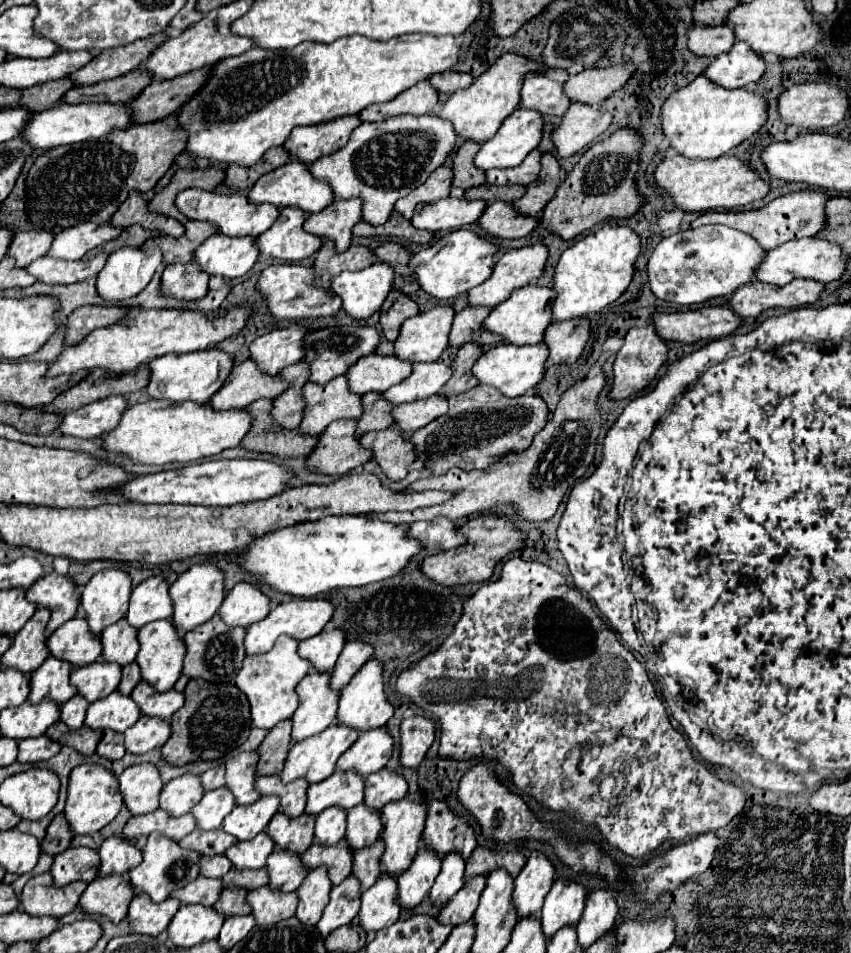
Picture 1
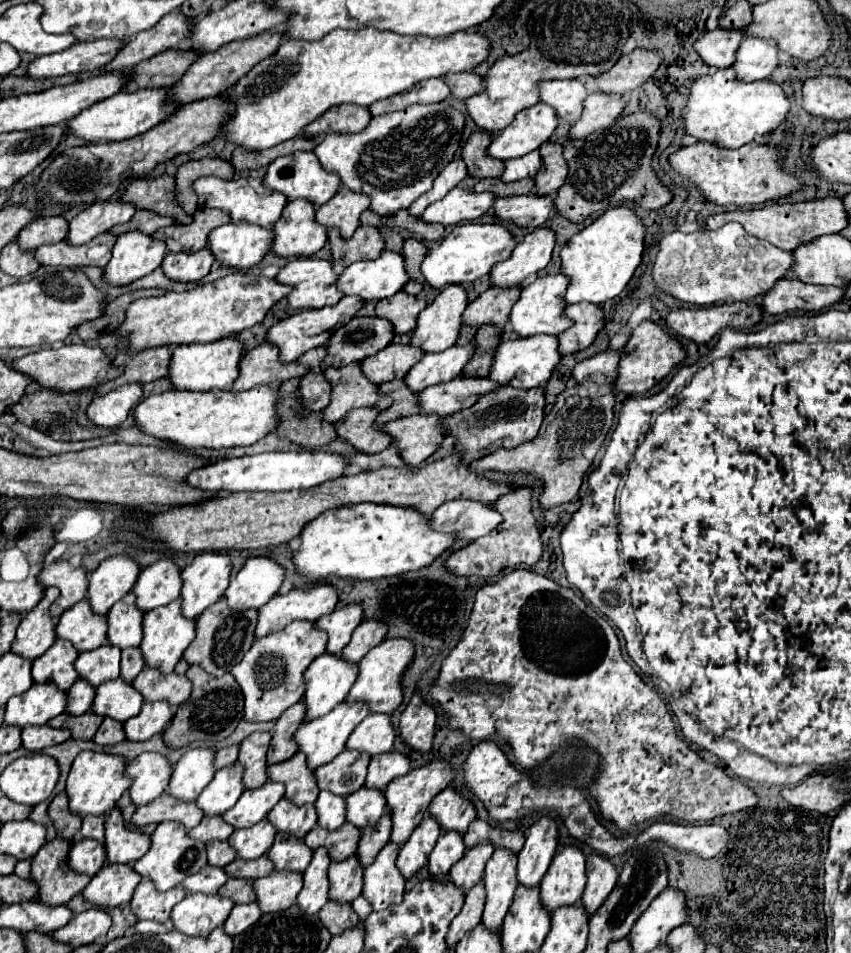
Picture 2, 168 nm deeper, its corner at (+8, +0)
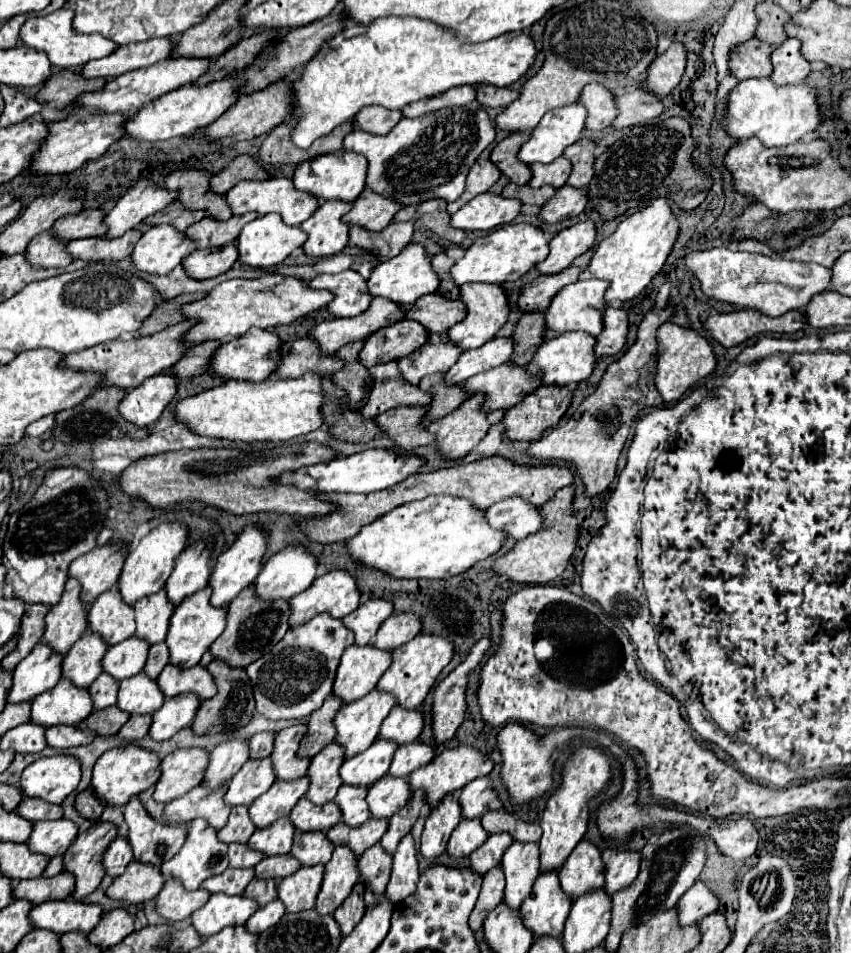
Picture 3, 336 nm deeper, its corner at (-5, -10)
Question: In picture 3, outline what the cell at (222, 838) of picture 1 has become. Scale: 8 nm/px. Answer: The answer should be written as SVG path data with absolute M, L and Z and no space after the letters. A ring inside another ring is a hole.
M233 806L231 808L231 816L225 828L219 830L219 840L225 844L231 842L241 842L245 844L249 840L249 836L255 832L255 824L249 818L249 808L247 806Z

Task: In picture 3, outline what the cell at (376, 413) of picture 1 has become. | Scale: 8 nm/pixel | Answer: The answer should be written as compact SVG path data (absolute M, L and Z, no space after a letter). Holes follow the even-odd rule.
M431 374L423 378L419 382L419 388L433 394L429 414L425 416L427 422L433 422L443 418L445 414L451 414L463 404L463 400L467 400L463 398L463 390L459 390L459 386L447 386L447 382L443 382L443 374Z

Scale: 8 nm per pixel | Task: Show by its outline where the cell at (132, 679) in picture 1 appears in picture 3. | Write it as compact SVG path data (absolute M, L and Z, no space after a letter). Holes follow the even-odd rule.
M159 642L155 646L151 646L149 650L149 658L147 658L147 664L145 664L145 674L149 678L157 678L161 674L161 670L165 668L165 664L169 662L169 654L167 654L167 644L165 642Z

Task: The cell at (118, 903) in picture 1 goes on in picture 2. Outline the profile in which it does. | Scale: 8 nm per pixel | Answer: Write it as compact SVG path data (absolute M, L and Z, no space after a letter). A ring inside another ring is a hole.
M106 864L94 874L82 896L98 908L114 908L130 902L138 882L140 876L128 864Z

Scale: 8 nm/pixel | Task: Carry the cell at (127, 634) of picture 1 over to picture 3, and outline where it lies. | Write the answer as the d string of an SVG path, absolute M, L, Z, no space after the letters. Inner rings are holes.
M163 590L135 602L135 636L145 638L149 644L163 642L169 630L169 618L173 610L175 606L167 602L167 594L163 594Z

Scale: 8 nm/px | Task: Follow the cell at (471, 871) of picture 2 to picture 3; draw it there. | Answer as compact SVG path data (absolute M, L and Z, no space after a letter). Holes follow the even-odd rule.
M491 834L487 842L483 842L483 846L479 846L479 850L475 850L475 854L469 856L471 868L479 874L485 874L487 870L495 868L511 842L513 842L511 834L495 834L495 836Z

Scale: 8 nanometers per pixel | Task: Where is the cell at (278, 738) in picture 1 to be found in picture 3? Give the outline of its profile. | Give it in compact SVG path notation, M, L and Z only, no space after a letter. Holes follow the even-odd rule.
M335 694L327 696L323 706L319 710L315 710L315 714L311 714L307 718L307 726L309 732L307 736L301 740L301 748L299 748L299 756L307 756L313 758L317 752L321 752L329 742L333 742L335 732L333 732L333 716L337 714L337 710L341 708L343 700Z

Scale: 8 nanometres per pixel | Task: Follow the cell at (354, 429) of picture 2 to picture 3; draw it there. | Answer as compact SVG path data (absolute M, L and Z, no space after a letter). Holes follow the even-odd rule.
M399 406L379 414L377 424L401 450L411 452L435 440L435 434L425 430L427 424L423 422L423 414L427 414L427 406Z

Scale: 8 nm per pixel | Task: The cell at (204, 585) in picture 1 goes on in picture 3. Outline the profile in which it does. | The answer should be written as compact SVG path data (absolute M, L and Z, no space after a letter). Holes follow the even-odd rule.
M247 524L243 532L237 536L237 540L217 558L217 564L209 578L209 584L213 588L213 596L211 596L213 606L227 606L243 588L255 582L257 574L261 572L265 550L267 550L267 536L263 528L259 524Z

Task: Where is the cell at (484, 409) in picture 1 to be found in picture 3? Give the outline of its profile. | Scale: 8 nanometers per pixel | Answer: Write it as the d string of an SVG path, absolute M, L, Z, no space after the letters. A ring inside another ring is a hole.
M541 386L503 416L507 436L519 442L533 442L549 426L557 426L573 400L573 392L563 386Z

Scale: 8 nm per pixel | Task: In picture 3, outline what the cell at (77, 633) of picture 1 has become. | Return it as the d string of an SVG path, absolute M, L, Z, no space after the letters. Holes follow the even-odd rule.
M119 588L103 592L89 608L89 630L103 636L107 644L135 634L135 610L119 598Z

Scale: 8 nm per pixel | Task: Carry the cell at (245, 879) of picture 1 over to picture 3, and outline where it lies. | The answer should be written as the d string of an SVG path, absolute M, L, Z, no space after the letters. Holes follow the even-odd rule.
M291 854L287 856L267 856L255 866L255 878L275 878L281 880L293 872L297 872L299 860L295 860Z

